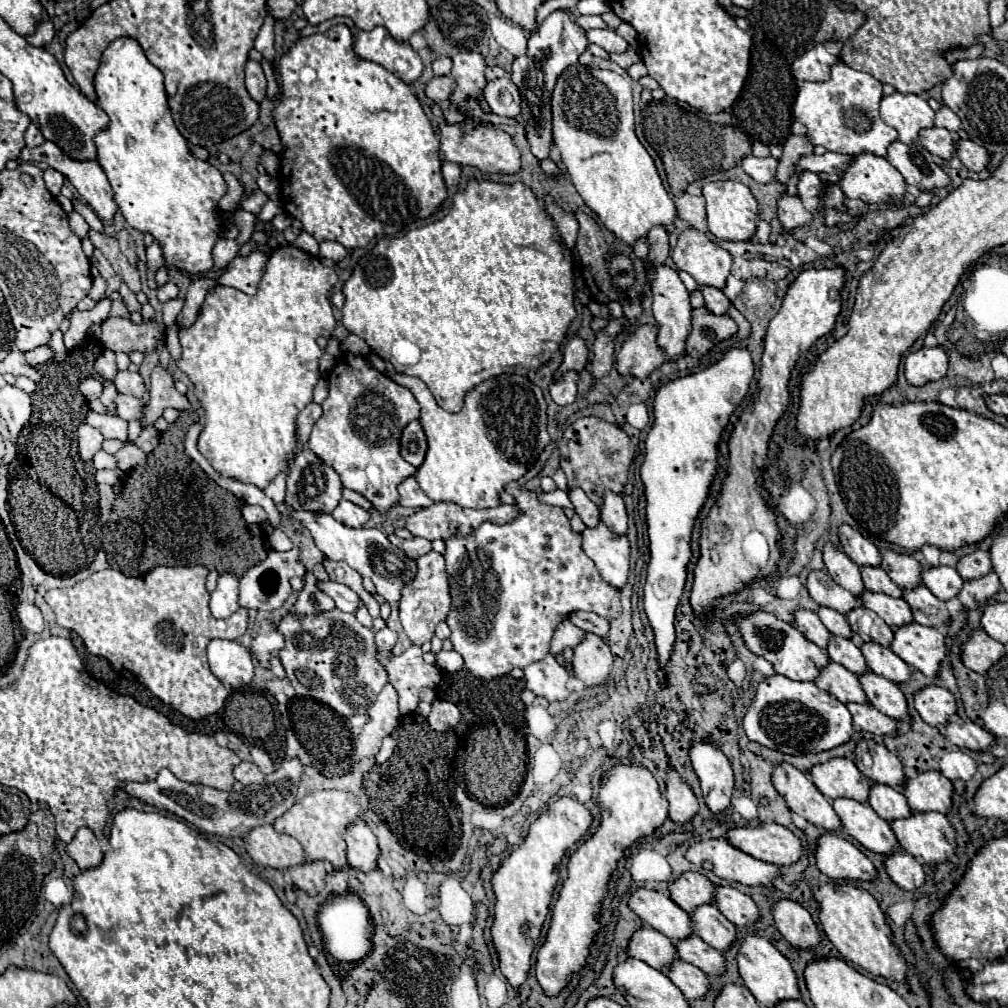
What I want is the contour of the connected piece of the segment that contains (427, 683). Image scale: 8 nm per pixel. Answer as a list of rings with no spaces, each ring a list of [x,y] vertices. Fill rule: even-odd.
[[[384,627],[376,631],[376,645],[380,649],[380,659],[386,663],[390,683],[396,687],[400,695],[400,713],[408,715],[416,711],[418,693],[422,687],[438,687],[442,681],[442,673],[438,667],[426,665],[422,659],[422,649],[412,645],[402,655],[392,655],[392,647],[396,643],[396,631]]]

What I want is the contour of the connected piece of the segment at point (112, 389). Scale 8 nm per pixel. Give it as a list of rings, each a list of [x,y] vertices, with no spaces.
[[[108,381],[102,389],[102,395],[100,395],[100,401],[106,405],[106,407],[114,407],[114,397],[116,397],[116,385],[112,381]]]

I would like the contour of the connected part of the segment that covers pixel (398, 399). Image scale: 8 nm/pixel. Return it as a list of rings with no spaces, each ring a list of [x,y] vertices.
[[[346,353],[344,359],[332,369],[332,373],[328,377],[328,385],[330,385],[330,393],[322,403],[324,413],[312,429],[308,447],[324,463],[328,463],[330,467],[334,467],[338,471],[344,487],[364,495],[372,503],[372,507],[376,507],[378,511],[386,511],[388,507],[398,503],[398,491],[396,491],[398,483],[416,473],[416,467],[412,467],[410,463],[406,463],[400,457],[400,435],[410,421],[418,419],[418,415],[420,415],[418,401],[414,399],[414,395],[408,389],[400,387],[388,375],[380,373],[362,355]]]

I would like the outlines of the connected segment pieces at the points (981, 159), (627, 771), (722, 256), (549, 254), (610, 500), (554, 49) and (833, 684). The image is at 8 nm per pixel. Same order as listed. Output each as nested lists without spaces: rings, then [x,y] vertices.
[[[956,139],[954,145],[956,145],[956,157],[964,163],[966,169],[976,171],[976,173],[986,169],[986,163],[988,163],[990,155],[982,145],[978,145],[970,139]]]
[[[620,761],[604,771],[598,789],[598,809],[602,821],[594,835],[572,853],[568,861],[568,877],[562,883],[558,901],[554,905],[546,941],[538,949],[536,977],[546,995],[556,995],[568,983],[570,975],[584,967],[592,937],[600,929],[596,913],[600,911],[600,903],[606,895],[606,883],[624,849],[636,839],[650,835],[668,817],[668,803],[662,799],[654,775],[636,761]]]
[[[688,227],[680,233],[678,243],[672,249],[672,259],[678,269],[690,273],[700,285],[718,289],[724,289],[732,267],[732,255],[696,227]]]
[[[470,179],[466,189],[452,197],[452,207],[440,221],[412,229],[400,239],[378,241],[376,247],[358,261],[350,279],[344,283],[342,293],[346,297],[346,303],[342,309],[344,327],[350,333],[362,337],[382,359],[390,361],[398,373],[406,373],[406,375],[422,379],[428,385],[428,389],[432,391],[436,403],[442,409],[454,411],[454,413],[458,413],[462,409],[462,399],[464,399],[466,391],[470,391],[472,387],[476,387],[478,383],[482,383],[486,379],[500,375],[500,371],[508,373],[514,367],[538,369],[560,347],[570,323],[576,317],[572,261],[570,261],[570,257],[568,257],[560,237],[558,237],[558,229],[556,229],[552,217],[540,207],[532,189],[520,181],[494,183],[494,181],[484,181],[484,179]]]
[[[614,491],[604,493],[604,503],[600,507],[600,519],[602,523],[616,535],[624,535],[628,529],[628,515],[624,509],[622,495],[616,495]]]
[[[558,9],[554,13],[550,13],[544,23],[540,23],[536,27],[536,31],[530,33],[528,37],[528,51],[522,57],[516,57],[512,63],[512,73],[510,79],[514,81],[514,85],[520,89],[522,95],[522,123],[526,127],[526,137],[530,143],[532,153],[542,159],[542,169],[546,173],[556,173],[558,167],[556,163],[550,159],[550,147],[552,147],[552,113],[550,113],[550,97],[552,97],[552,89],[554,83],[558,79],[558,75],[568,67],[578,63],[580,55],[586,51],[588,47],[588,39],[586,39],[586,31],[572,21],[572,17]]]
[[[828,661],[822,669],[820,675],[816,677],[816,687],[828,691],[830,695],[834,695],[836,699],[840,699],[842,703],[866,703],[866,693],[860,687],[860,681],[854,673],[850,673],[846,667],[842,667],[840,663]]]

